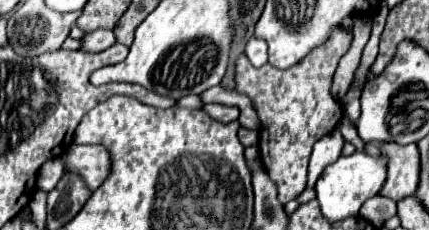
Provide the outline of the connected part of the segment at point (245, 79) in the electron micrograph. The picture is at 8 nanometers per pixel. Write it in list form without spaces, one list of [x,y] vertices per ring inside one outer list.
[[[337,25],[325,43],[315,47],[297,65],[285,71],[275,69],[269,63],[255,69],[245,53],[241,53],[235,61],[235,91],[247,95],[253,101],[253,107],[261,119],[259,151],[263,149],[267,155],[261,157],[261,161],[279,189],[281,203],[295,199],[305,189],[309,155],[315,141],[331,133],[343,117],[341,103],[331,95],[331,83],[339,59],[349,51],[351,41],[351,29]]]

